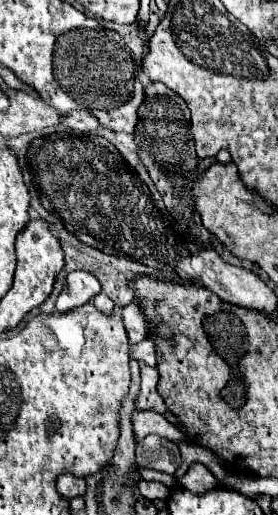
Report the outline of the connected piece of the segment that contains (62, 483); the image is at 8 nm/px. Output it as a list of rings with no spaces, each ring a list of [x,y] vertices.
[[[61,475],[57,479],[57,489],[67,499],[73,499],[75,495],[81,495],[83,493],[83,487],[81,485],[85,485],[85,491],[87,491],[87,481],[85,479],[79,479],[75,475]]]

